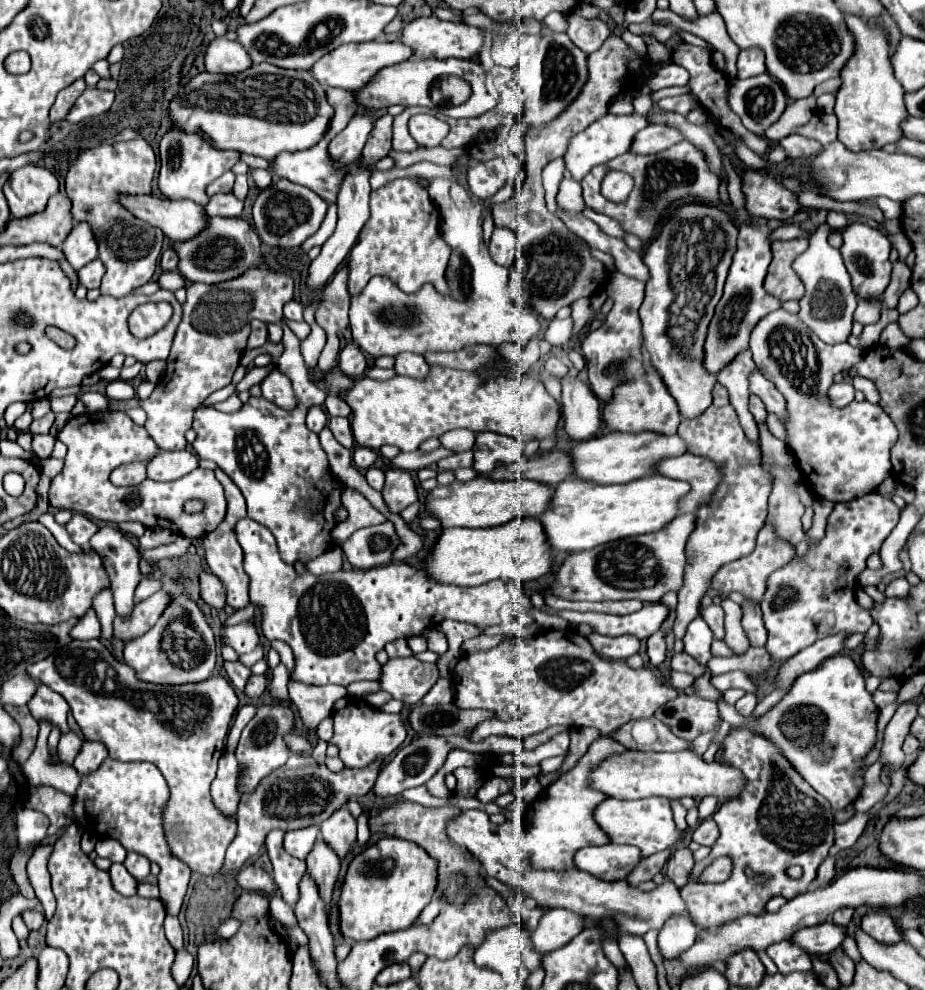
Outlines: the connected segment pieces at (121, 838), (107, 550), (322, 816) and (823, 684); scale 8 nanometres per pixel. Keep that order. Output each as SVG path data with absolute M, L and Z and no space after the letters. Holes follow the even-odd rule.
M106 758L98 770L80 776L76 800L72 802L76 824L96 836L108 836L124 844L126 850L148 856L162 870L158 876L160 900L168 914L178 914L186 896L192 870L170 850L164 836L163 808L169 799L169 787L158 768L149 762L120 762ZM148 812L148 814L144 814Z
M102 526L90 540L90 546L102 554L104 566L112 580L112 594L116 614L128 616L134 602L134 588L140 582L142 574L138 568L140 552L138 548L124 538L124 534L114 526Z
M290 752L290 758L284 766L276 768L272 774L260 780L260 786L248 794L240 794L238 804L238 834L228 846L224 872L238 870L250 856L258 854L264 848L264 840L272 830L298 830L308 826L320 826L336 810L348 804L352 796L360 798L368 794L378 778L384 758L378 758L366 768L344 768L340 772L330 772L324 764L316 762L310 754Z
M832 656L816 670L802 674L786 698L782 698L758 720L744 718L732 706L728 706L722 692L712 688L710 674L698 678L694 686L698 688L698 696L720 704L720 716L730 726L750 728L766 738L772 738L798 774L802 774L802 778L808 780L808 784L822 794L834 810L844 810L854 798L858 798L860 788L864 786L860 774L862 758L876 742L878 708L872 702L872 694L864 686L860 668L848 656Z

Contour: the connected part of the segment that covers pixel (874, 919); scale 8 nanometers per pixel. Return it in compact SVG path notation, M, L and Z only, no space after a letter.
M872 908L862 916L862 930L882 944L896 944L902 940L896 922L884 908Z

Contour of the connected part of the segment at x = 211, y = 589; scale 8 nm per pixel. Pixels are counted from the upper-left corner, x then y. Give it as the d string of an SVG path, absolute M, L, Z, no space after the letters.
M200 572L200 596L206 604L216 608L224 608L226 604L226 590L212 572Z

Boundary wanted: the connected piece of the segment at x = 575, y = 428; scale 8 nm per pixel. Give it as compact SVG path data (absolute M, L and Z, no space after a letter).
M562 376L562 416L566 432L572 440L588 440L598 434L600 402L590 386L578 378Z

